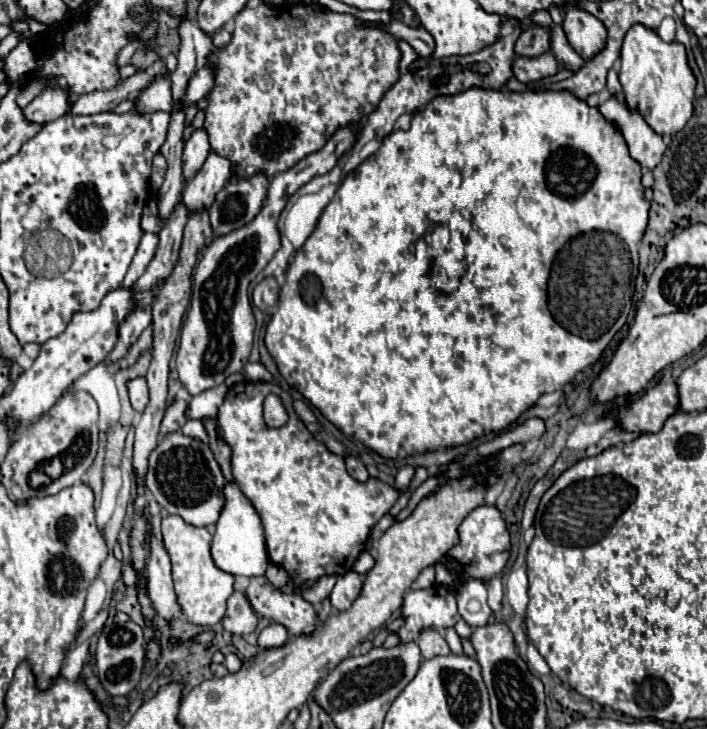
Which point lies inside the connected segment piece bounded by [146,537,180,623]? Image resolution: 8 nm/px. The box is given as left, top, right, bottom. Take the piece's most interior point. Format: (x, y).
(160, 586)

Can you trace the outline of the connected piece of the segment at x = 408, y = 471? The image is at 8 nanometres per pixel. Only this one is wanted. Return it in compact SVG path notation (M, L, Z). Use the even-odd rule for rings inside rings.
M404 465L404 467L398 471L398 475L396 475L396 485L394 485L394 487L396 487L400 493L404 493L404 491L410 487L412 477L414 477L414 467Z

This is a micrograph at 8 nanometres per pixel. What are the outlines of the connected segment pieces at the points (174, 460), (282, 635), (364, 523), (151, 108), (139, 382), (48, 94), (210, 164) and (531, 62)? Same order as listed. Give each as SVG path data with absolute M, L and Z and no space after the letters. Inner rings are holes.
M180 431L166 435L150 455L146 487L154 499L172 515L180 515L194 527L208 527L218 521L222 509L222 487L226 479L214 453L198 439L186 437Z
M274 623L274 625L266 627L266 629L258 635L258 649L274 649L274 647L282 647L286 641L288 641L286 629Z
M242 381L238 385L232 385L218 411L218 429L222 439L232 449L234 481L252 501L256 513L262 519L268 557L274 565L290 573L290 583L286 589L292 593L300 593L300 589L312 587L324 575L348 573L358 555L364 551L372 527L382 519L382 515L390 511L400 493L380 479L370 477L366 483L358 483L356 479L352 479L346 471L344 457L330 453L310 435L310 431L294 411L292 397L272 381ZM270 393L282 397L284 407L290 415L290 421L280 429L266 427L262 417L262 403Z
M156 75L150 85L140 91L140 95L132 101L138 113L156 113L156 111L172 111L172 83L166 75Z
M138 377L134 381L128 383L128 393L130 393L130 403L134 407L134 411L142 413L148 403L150 403L150 395L148 395L148 387L146 387L146 379Z
M50 87L24 107L24 115L36 123L50 123L68 113L68 103L70 87Z
M208 155L204 167L196 173L194 179L186 183L184 189L184 205L188 213L200 213L204 209L210 209L216 195L224 189L228 183L228 177L232 173L232 165L228 159L218 157L218 155Z
M548 51L544 55L538 55L534 59L516 59L514 65L514 77L522 83L532 83L532 81L540 81L544 77L552 77L558 73L558 61L554 59L554 55Z

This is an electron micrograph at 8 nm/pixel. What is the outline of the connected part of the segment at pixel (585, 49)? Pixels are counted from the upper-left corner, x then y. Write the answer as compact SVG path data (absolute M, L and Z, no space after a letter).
M566 5L566 19L562 25L570 45L584 59L590 61L606 47L606 27L576 5Z

